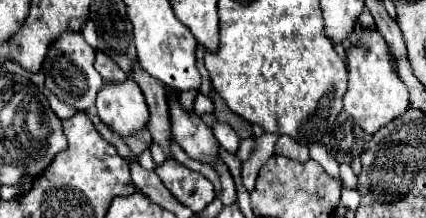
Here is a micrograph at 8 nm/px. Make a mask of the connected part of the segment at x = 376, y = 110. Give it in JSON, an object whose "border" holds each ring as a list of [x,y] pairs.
{"border":[[[363,32],[357,46],[351,46],[351,50],[347,52],[347,60],[349,60],[349,88],[343,98],[345,112],[363,132],[375,134],[375,130],[381,130],[383,126],[387,126],[387,122],[399,118],[399,114],[403,114],[403,110],[409,108],[407,88],[391,68],[387,44],[379,32]]]}

